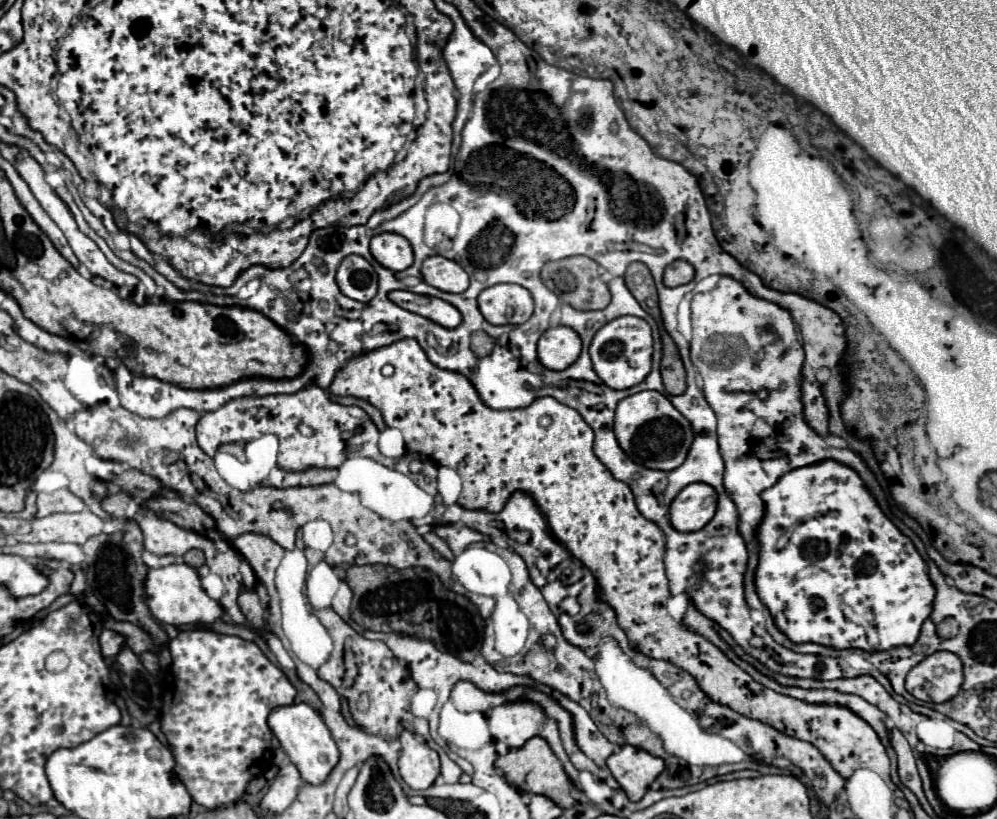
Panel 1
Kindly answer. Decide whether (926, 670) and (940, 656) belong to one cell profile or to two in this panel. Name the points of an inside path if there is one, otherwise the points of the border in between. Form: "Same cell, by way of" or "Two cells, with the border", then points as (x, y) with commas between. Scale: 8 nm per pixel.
Same cell, by way of (931, 662)

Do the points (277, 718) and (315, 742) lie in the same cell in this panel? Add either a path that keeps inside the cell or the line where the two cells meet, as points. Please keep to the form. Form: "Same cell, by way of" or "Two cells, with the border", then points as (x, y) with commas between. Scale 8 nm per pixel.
Same cell, by way of (295, 736)

